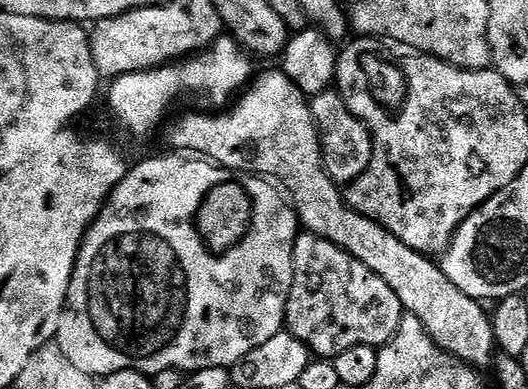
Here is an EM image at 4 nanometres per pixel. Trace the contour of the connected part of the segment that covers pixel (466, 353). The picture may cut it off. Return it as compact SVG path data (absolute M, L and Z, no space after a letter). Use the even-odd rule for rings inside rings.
M281 71L263 73L260 77L258 74L230 107L222 111L207 112L211 113L187 113L175 122L172 120L166 126L167 141L171 144L168 146L183 155L194 155L214 161L220 169L232 169L234 173L254 175L278 183L289 194L300 226L306 232L324 237L329 243L341 247L349 255L353 255L353 259L365 263L365 267L369 267L373 275L381 275L381 279L385 279L385 283L389 283L390 289L397 294L397 299L401 299L404 313L412 313L417 315L417 319L421 319L421 327L425 327L437 347L441 347L446 353L476 371L483 371L486 365L488 368L492 364L497 346L488 310L480 302L465 295L465 291L453 287L445 271L436 262L434 265L431 262L434 260L428 254L409 248L404 241L397 239L397 235L347 206L346 196L323 166L319 132L315 126L308 94L300 91L293 79L289 79Z

